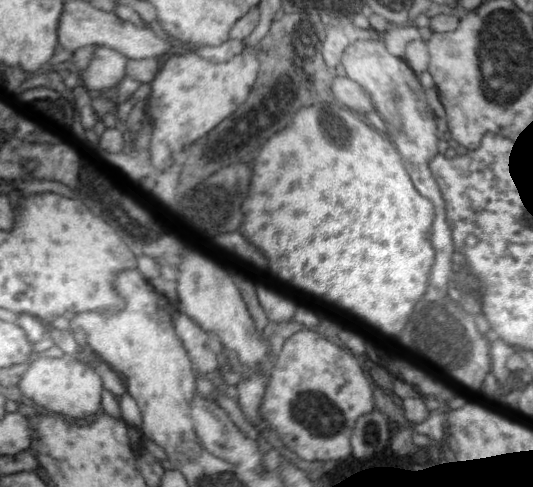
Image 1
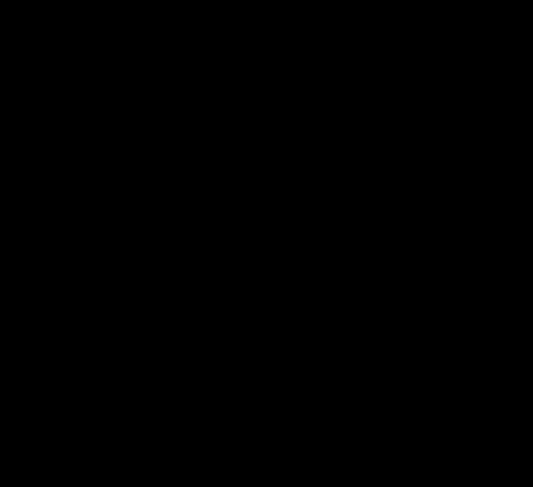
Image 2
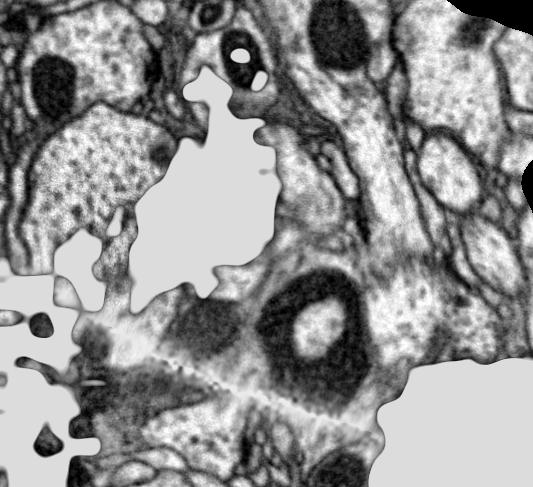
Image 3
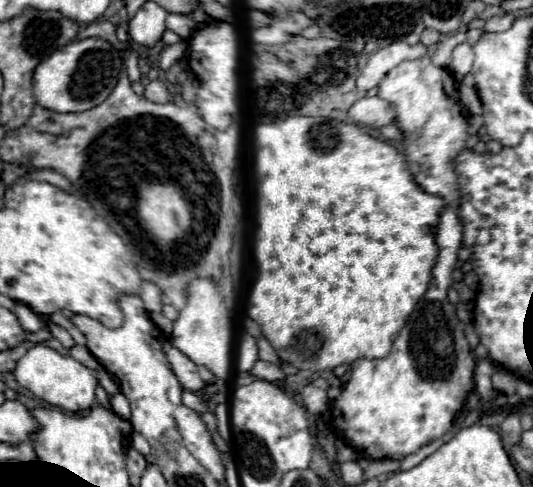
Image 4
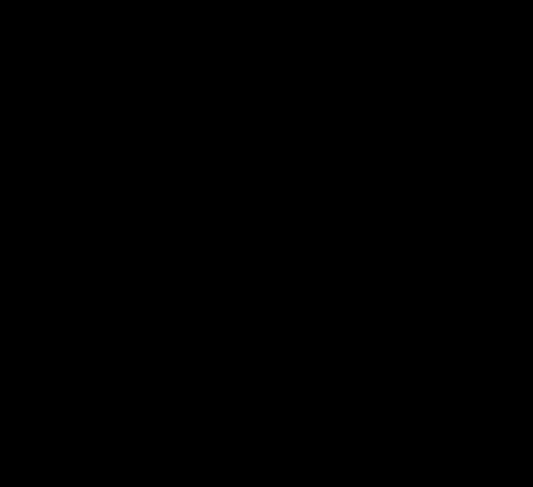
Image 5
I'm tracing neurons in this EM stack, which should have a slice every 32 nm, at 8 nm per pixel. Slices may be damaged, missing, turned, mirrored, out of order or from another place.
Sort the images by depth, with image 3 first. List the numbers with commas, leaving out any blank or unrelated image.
3, 1, 4

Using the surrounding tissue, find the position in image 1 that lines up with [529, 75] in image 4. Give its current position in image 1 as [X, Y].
[482, 76]

